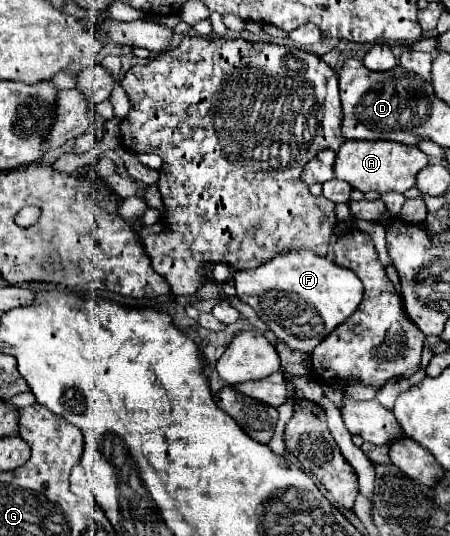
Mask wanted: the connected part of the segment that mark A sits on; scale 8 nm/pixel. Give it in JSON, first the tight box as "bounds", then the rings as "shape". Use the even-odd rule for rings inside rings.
{"bounds":[334,140,428,194],"shape":[[[346,140],[340,150],[336,152],[334,174],[338,180],[352,184],[356,190],[362,192],[400,192],[404,194],[408,188],[416,184],[416,174],[428,166],[428,156],[420,152],[416,146],[402,146],[400,142],[390,140]]]}

